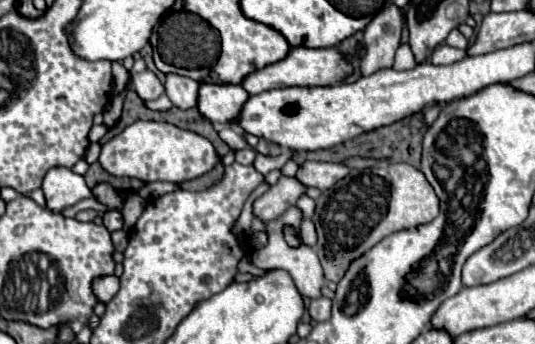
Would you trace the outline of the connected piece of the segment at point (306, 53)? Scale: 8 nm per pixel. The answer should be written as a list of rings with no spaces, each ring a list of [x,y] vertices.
[[[298,46],[298,48],[290,48],[290,54],[282,62],[270,64],[246,76],[242,82],[242,88],[248,94],[260,94],[264,90],[286,88],[286,86],[338,86],[338,84],[344,84],[344,80],[350,74],[354,74],[354,66],[348,62],[348,58],[338,48],[314,50],[308,46]]]

